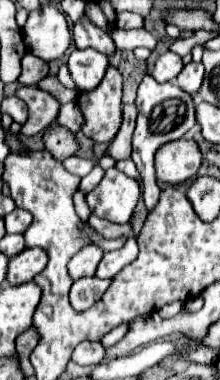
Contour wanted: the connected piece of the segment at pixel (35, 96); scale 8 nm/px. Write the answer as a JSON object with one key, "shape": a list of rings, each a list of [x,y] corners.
{"shape":[[[23,86],[17,90],[17,96],[23,98],[23,102],[29,108],[29,118],[21,126],[23,136],[33,136],[33,134],[45,130],[47,124],[55,122],[61,104],[51,94],[39,90],[37,86]]]}

